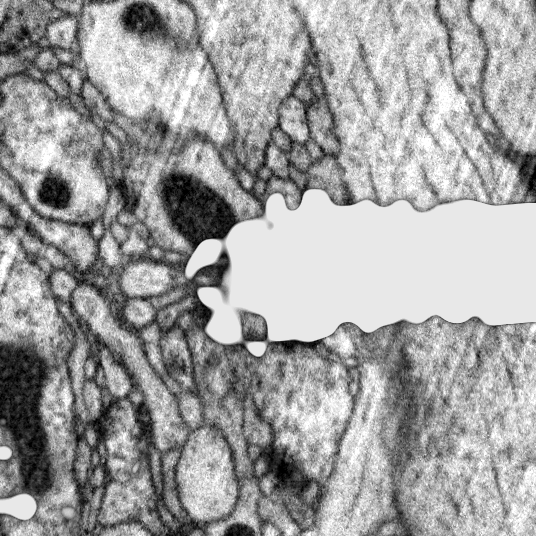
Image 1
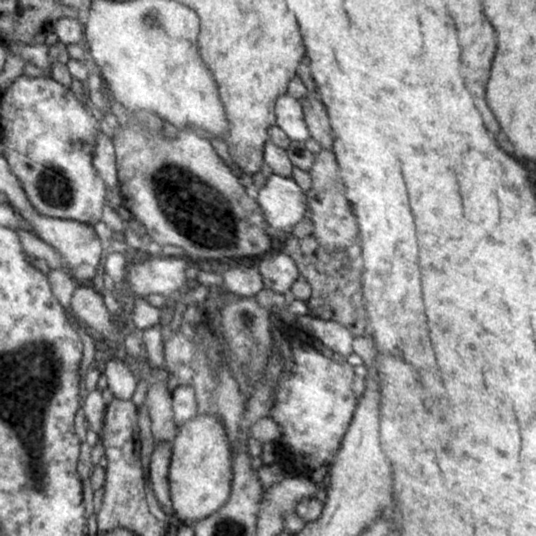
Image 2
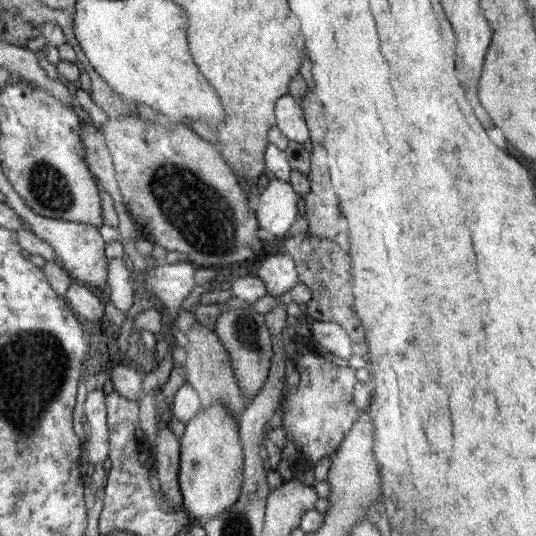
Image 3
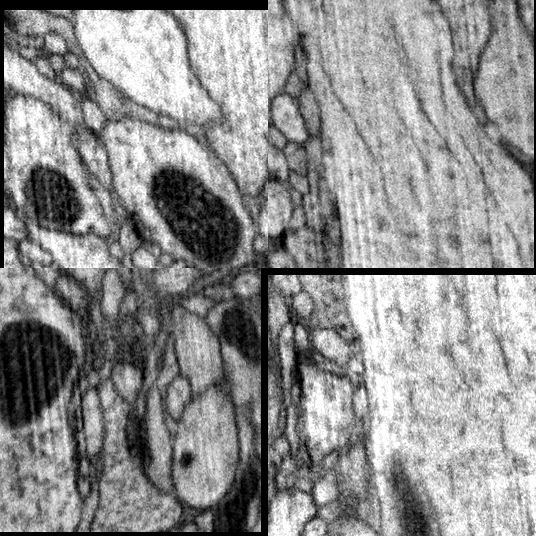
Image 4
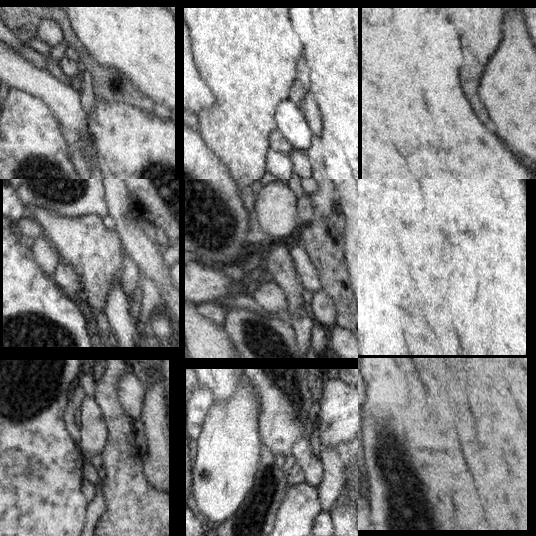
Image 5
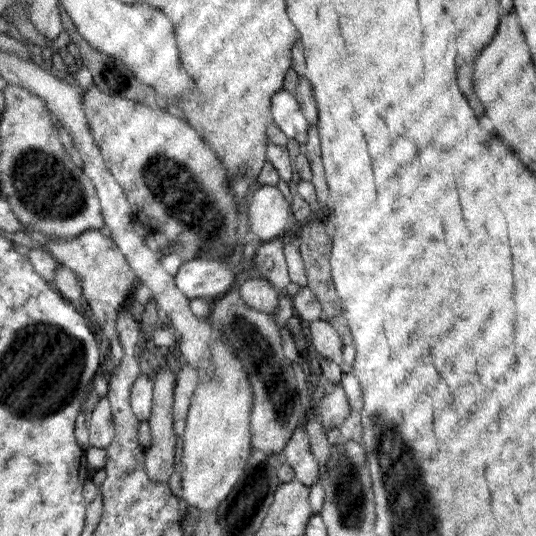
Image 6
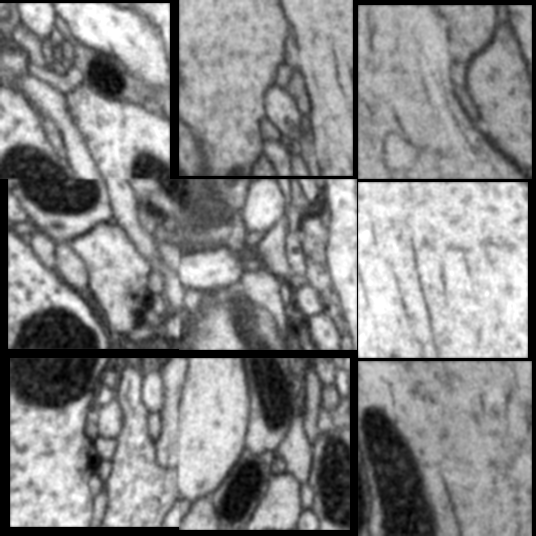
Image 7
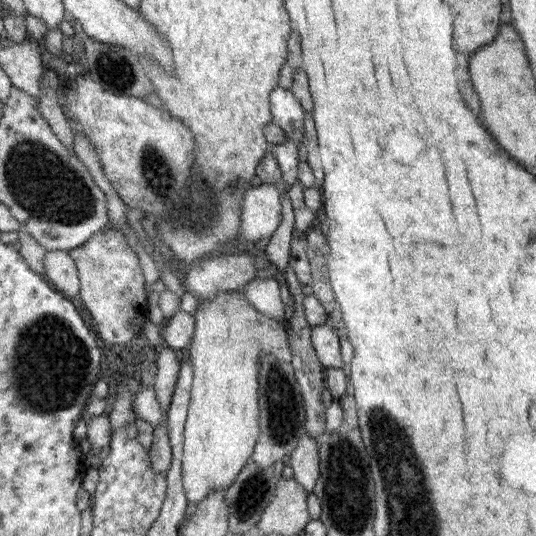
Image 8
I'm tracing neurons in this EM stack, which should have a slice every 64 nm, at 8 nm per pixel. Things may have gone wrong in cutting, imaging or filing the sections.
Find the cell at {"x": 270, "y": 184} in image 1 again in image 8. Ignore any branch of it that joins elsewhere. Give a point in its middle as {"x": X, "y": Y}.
{"x": 261, "y": 213}

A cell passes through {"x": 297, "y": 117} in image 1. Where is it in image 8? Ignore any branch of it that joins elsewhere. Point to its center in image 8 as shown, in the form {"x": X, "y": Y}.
{"x": 285, "y": 111}

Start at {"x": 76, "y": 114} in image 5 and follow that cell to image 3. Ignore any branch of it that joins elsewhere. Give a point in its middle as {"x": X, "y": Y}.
{"x": 20, "y": 61}

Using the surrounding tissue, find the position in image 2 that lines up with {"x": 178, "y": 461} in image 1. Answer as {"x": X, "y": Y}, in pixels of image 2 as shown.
{"x": 169, "y": 461}

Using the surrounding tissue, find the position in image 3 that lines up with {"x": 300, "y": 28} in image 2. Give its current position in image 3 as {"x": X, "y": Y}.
{"x": 306, "y": 29}

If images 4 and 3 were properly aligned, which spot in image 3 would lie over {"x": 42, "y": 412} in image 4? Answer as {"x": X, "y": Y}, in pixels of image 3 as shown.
{"x": 49, "y": 417}

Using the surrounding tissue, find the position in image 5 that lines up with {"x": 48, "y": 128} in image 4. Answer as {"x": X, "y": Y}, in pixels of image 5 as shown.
{"x": 44, "y": 121}

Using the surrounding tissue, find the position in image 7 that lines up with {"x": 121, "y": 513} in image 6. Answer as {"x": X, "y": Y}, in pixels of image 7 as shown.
{"x": 130, "y": 504}

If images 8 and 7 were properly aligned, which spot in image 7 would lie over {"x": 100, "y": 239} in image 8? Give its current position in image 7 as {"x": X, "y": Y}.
{"x": 108, "y": 230}

